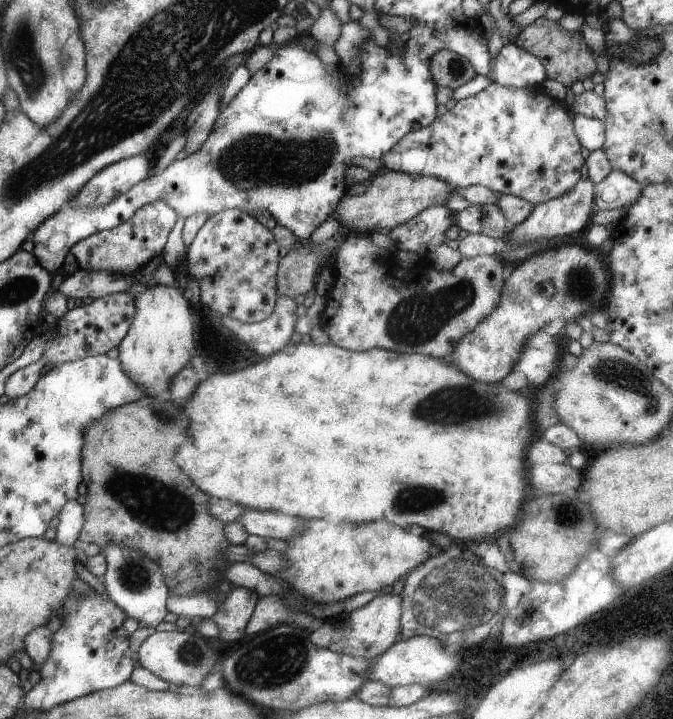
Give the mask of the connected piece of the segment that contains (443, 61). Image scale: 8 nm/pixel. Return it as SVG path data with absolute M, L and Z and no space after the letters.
M448 49L439 50L431 58L431 74L436 87L452 87L456 90L476 75L473 64L463 55Z

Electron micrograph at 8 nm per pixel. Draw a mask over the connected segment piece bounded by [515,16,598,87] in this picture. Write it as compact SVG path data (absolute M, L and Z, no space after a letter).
M541 16L532 24L525 26L519 33L515 45L537 56L543 62L547 78L562 82L566 87L571 87L578 80L584 82L586 78L592 78L598 72L594 53L584 41L582 33L580 31L568 31L561 27L558 21L552 21L545 16Z

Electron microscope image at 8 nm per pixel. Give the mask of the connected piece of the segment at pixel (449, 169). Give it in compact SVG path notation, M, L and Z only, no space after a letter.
M491 83L488 87L482 91L461 99L459 101L451 102L448 111L439 117L436 117L430 125L425 126L420 130L413 130L411 133L406 134L395 146L388 152L384 153L380 158L383 164L383 169L388 171L400 171L410 174L430 175L440 180L452 183L458 190L462 190L470 185L482 185L486 188L491 188L501 195L516 195L532 204L537 204L551 201L553 198L562 196L564 193L571 191L578 184L580 178L582 178L582 166L584 166L584 156L582 156L581 142L578 142L579 138L576 138L576 132L574 132L575 124L572 124L572 118L568 116L568 110L566 110L566 104L563 101L553 99L545 92L542 85L523 87L509 87L502 86L500 83Z

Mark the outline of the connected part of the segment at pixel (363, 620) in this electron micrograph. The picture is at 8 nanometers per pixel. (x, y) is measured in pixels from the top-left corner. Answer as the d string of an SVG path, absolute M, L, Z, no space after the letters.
M385 590L376 595L364 606L356 608L348 615L347 630L335 629L331 620L323 621L323 625L310 634L309 639L314 646L330 649L331 651L372 660L392 646L400 634L400 614L403 611L403 598L394 596L391 590Z

